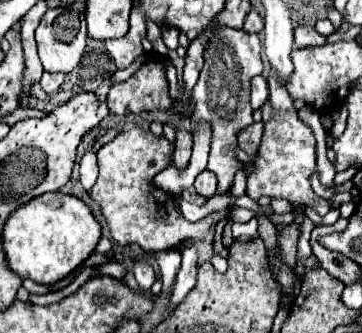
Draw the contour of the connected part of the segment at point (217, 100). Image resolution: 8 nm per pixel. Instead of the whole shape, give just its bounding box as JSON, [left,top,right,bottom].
[190,28,262,194]

